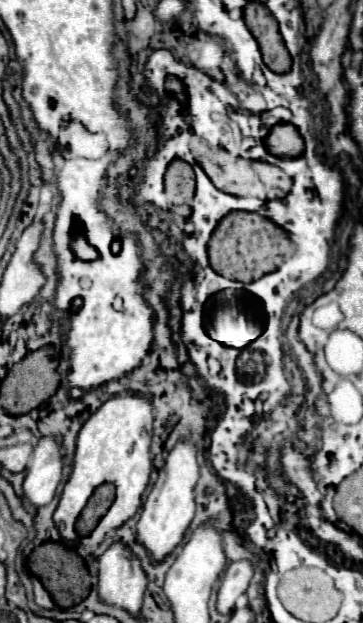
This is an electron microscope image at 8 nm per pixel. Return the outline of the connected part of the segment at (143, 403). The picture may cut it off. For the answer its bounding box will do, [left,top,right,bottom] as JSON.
[54,391,154,545]

